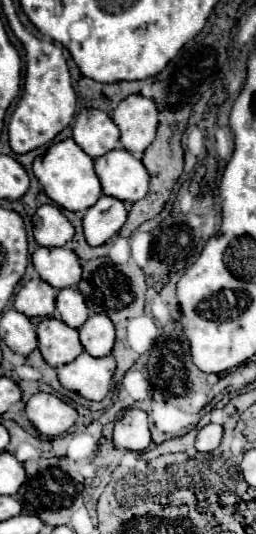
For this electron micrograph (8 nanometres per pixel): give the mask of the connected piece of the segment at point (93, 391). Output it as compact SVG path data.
M87 352L77 356L73 362L57 368L57 378L63 388L77 392L85 400L101 402L111 390L115 374L113 356L93 358Z

